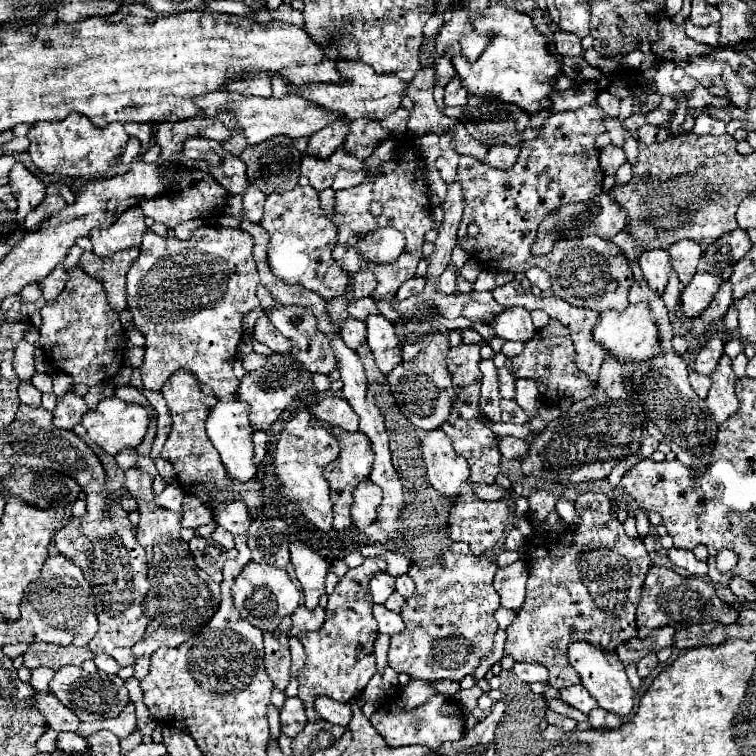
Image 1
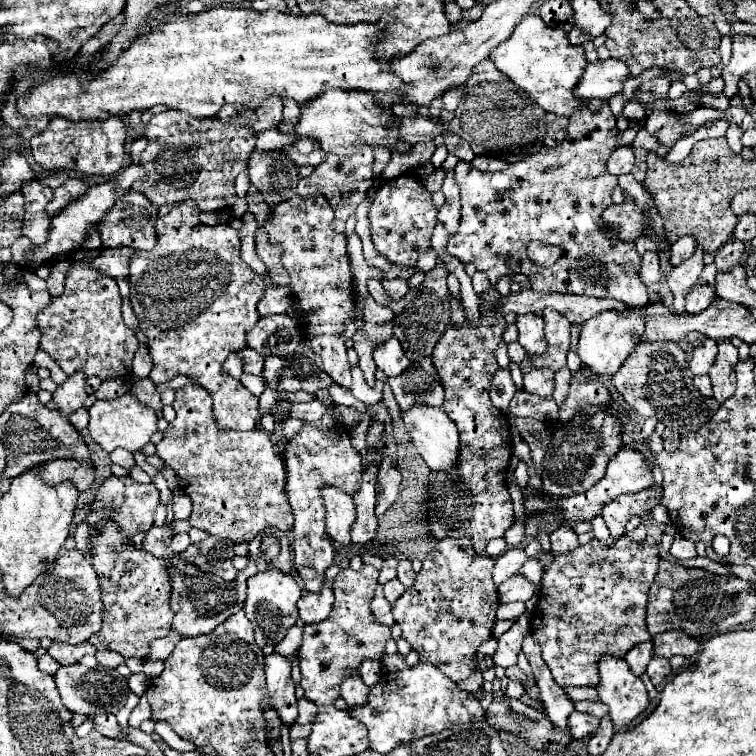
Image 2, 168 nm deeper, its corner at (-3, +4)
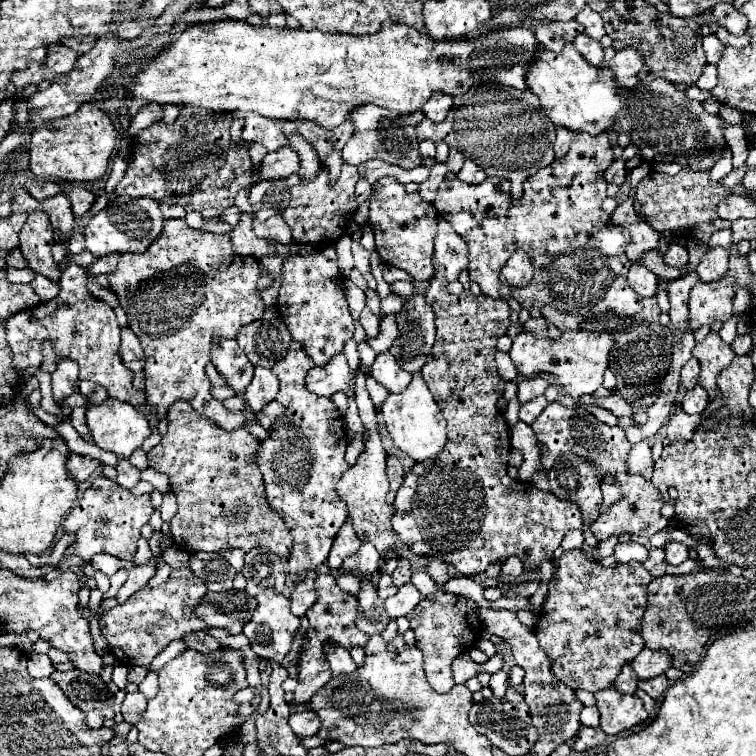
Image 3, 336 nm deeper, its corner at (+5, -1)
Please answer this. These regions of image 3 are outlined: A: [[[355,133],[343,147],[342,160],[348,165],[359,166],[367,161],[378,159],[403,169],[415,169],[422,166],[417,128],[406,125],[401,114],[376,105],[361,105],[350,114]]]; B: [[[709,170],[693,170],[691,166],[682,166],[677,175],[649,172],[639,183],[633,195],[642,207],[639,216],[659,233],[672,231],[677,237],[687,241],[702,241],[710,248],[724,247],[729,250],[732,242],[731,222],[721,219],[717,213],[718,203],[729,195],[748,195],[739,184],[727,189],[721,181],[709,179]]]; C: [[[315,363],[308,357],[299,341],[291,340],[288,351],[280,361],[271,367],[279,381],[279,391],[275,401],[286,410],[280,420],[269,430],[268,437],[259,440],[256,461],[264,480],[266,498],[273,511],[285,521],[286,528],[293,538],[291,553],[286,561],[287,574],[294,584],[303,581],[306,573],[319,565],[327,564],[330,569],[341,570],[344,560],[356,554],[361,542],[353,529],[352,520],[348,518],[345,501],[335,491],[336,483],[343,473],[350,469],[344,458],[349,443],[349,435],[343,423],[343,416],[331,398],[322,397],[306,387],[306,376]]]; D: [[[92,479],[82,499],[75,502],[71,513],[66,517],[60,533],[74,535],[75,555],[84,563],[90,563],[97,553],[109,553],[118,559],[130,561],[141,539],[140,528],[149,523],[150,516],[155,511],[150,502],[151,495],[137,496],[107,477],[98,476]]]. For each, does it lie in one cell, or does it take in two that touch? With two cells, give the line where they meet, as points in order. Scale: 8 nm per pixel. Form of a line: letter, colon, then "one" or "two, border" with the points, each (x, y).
A: one
B: two, border (730, 228), (724, 227), (716, 230), (707, 242)
C: two, border (347, 517), (333, 539), (326, 562)
D: one

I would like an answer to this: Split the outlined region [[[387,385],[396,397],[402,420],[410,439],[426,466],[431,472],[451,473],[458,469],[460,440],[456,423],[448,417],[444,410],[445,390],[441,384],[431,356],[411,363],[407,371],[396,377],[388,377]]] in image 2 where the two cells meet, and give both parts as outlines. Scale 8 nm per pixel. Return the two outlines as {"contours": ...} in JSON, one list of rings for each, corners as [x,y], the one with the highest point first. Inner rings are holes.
{"contours":[[[[431,356],[411,363],[407,371],[388,377],[387,385],[396,397],[401,411],[416,405],[443,409],[445,390]]],[[[416,405],[407,411],[402,411],[402,420],[410,439],[426,466],[431,472],[451,473],[458,469],[458,454],[460,454],[460,440],[456,423],[448,417],[443,409]]]]}

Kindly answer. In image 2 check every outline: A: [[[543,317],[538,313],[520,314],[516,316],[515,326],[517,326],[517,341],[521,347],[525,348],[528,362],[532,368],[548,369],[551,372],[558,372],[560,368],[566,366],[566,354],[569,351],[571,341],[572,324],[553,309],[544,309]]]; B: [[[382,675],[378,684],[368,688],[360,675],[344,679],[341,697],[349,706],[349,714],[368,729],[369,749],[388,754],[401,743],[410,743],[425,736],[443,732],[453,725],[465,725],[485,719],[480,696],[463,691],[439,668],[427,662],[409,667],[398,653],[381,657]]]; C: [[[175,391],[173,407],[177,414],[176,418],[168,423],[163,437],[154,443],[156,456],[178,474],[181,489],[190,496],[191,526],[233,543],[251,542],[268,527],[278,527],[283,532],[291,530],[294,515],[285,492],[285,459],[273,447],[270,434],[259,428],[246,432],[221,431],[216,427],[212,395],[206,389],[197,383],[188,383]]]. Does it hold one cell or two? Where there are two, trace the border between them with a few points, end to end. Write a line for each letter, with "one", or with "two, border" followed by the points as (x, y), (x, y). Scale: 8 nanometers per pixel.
A: two, border (543, 317), (545, 348), (542, 353), (527, 355)
B: two, border (369, 688), (366, 702), (361, 706), (349, 708)
C: one

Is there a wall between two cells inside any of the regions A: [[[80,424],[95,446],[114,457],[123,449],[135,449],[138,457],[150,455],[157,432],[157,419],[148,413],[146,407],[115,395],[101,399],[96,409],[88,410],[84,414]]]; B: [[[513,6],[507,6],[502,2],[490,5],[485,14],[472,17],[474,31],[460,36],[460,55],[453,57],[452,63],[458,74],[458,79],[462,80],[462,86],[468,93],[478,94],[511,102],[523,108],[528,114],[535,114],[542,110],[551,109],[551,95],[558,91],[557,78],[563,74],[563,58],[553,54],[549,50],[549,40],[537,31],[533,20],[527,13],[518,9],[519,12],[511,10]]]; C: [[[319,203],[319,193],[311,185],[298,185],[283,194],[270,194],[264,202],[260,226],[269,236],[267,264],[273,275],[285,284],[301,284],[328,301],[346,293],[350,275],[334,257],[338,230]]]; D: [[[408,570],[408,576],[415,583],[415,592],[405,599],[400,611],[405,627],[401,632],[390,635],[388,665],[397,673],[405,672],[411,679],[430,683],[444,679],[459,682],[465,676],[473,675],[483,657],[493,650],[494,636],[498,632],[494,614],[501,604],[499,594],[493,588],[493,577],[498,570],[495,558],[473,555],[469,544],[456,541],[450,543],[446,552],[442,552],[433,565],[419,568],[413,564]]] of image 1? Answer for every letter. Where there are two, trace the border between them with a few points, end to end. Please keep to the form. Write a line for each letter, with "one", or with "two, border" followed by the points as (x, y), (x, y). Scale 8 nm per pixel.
A: two, border (152, 417), (148, 422), (144, 437), (135, 449)
B: two, border (474, 31), (487, 32), (491, 36), (490, 41), (473, 61), (460, 55)
C: one
D: one

